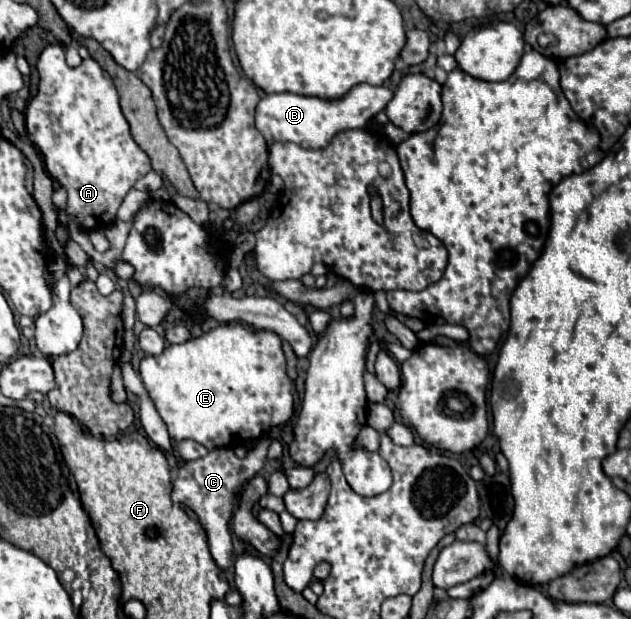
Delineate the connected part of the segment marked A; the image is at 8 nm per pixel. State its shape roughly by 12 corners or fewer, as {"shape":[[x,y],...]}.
{"shape":[[49,45],[27,135],[67,217],[107,229],[151,161],[111,77]]}

